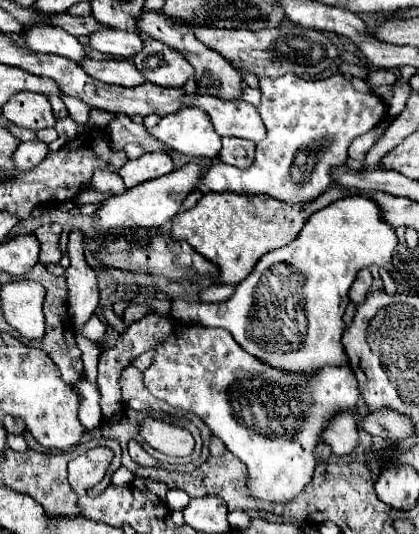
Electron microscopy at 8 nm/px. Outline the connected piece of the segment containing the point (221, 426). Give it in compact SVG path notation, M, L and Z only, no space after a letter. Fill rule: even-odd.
M177 324L175 330L173 330L173 334L171 334L163 344L157 346L155 360L153 360L153 364L145 370L145 386L147 386L147 390L149 390L155 398L165 400L165 402L171 404L171 406L179 406L179 408L185 408L185 410L195 412L195 414L209 426L209 430L225 442L227 450L229 450L231 454L235 454L235 456L247 466L247 490L249 490L249 494L251 494L253 498L267 500L267 502L277 502L277 504L285 504L285 502L293 500L293 498L305 488L305 484L311 482L313 472L315 472L315 466L317 466L315 448L317 448L319 442L321 442L321 434L323 434L327 422L331 422L331 418L335 418L335 414L355 408L357 398L359 398L357 382L355 382L355 376L351 374L351 368L349 368L349 366L325 366L325 368L319 368L319 370L313 372L313 374L285 372L285 370L273 368L273 366L261 362L259 358L247 354L247 352L231 338L231 334L229 334L225 328L203 328L203 326L197 326L197 324Z

